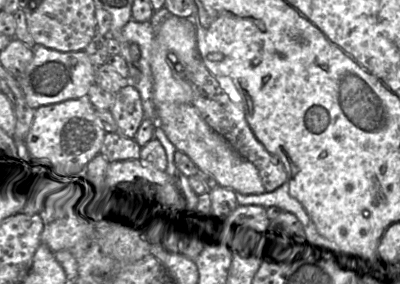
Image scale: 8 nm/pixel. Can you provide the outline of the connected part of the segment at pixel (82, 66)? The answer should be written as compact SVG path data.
M35 44L33 59L18 79L30 107L52 105L70 99L86 99L90 87L95 84L96 66L87 53L82 51L60 52Z

